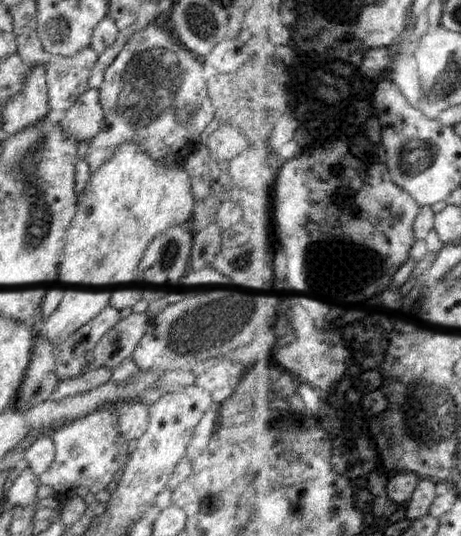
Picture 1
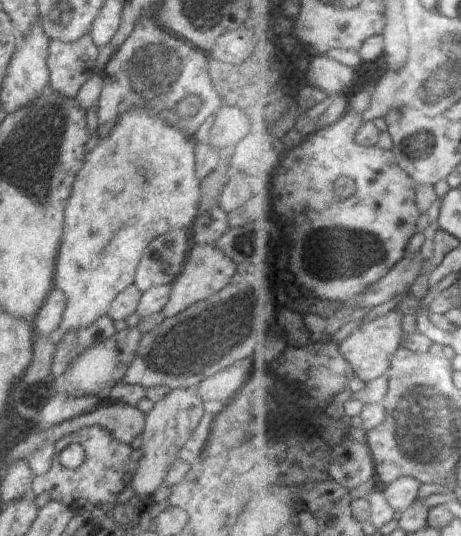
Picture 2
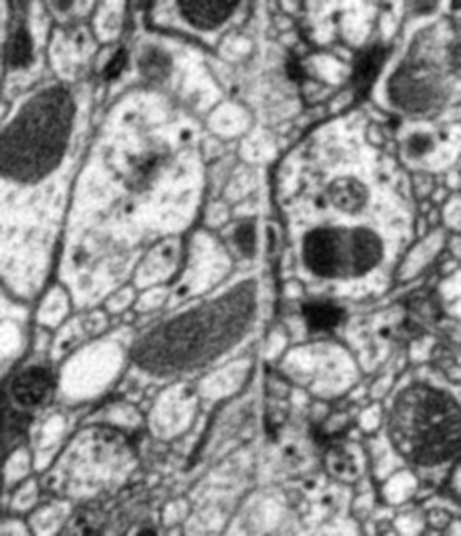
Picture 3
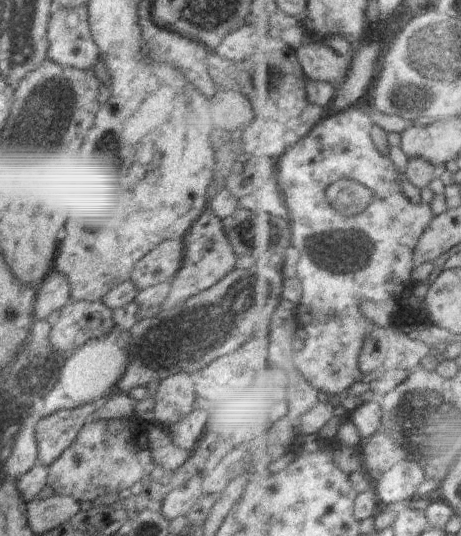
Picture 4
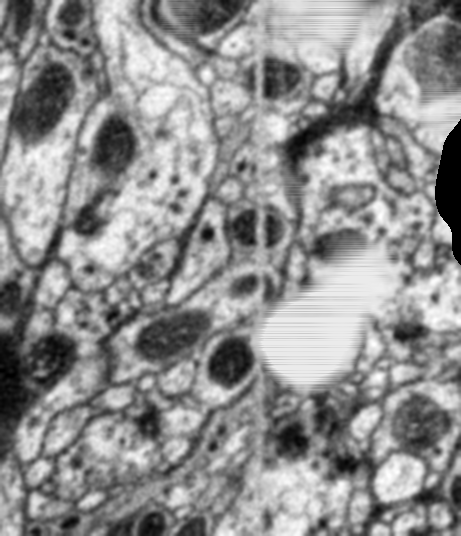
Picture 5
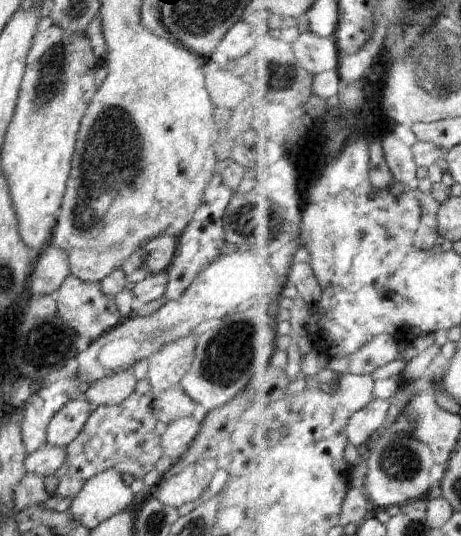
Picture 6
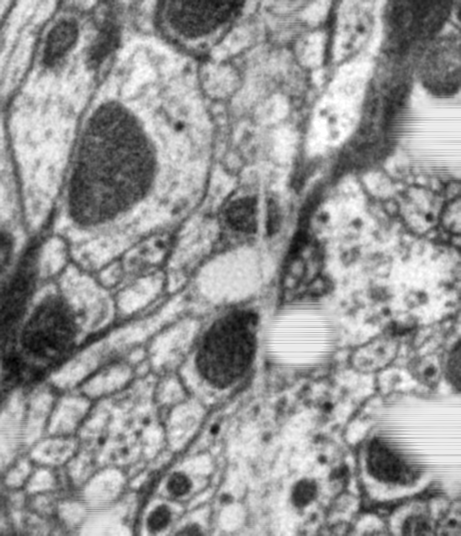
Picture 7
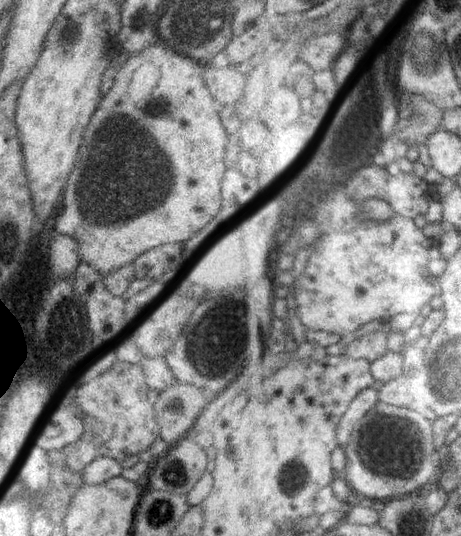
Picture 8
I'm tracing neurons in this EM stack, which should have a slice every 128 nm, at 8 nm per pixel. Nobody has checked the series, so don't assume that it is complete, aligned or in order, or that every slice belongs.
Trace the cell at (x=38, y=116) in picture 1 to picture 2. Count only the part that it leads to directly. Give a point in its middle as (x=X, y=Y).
(x=27, y=77)

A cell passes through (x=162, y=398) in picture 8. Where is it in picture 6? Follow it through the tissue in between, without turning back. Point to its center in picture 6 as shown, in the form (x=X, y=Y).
(x=179, y=435)

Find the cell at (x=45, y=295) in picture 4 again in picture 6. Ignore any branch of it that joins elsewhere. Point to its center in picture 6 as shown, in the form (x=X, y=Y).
(x=53, y=267)

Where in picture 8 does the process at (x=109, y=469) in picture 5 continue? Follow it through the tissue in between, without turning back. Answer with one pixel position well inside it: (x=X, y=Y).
(x=120, y=421)

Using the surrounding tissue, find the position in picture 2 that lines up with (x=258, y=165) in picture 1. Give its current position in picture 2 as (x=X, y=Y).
(x=259, y=156)

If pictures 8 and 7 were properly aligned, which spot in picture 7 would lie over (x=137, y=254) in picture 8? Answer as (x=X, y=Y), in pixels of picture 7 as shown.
(x=125, y=244)

